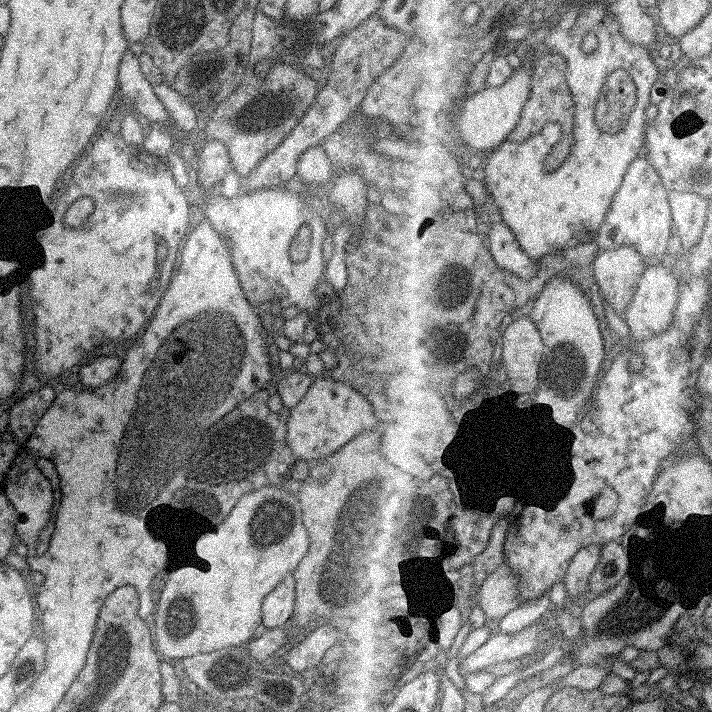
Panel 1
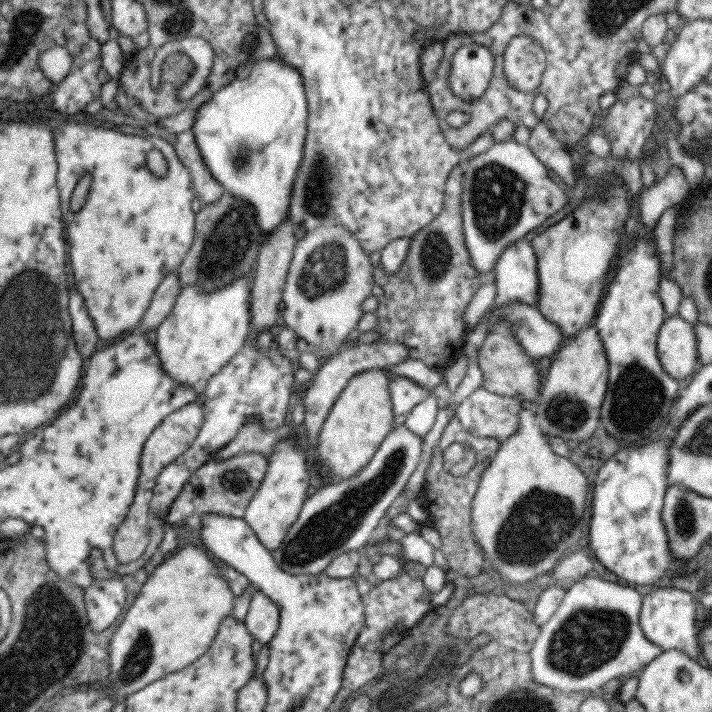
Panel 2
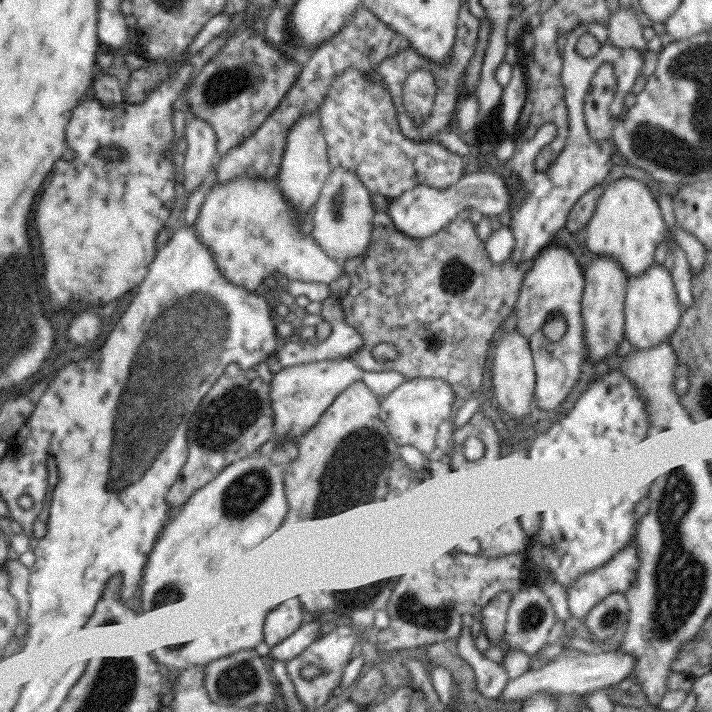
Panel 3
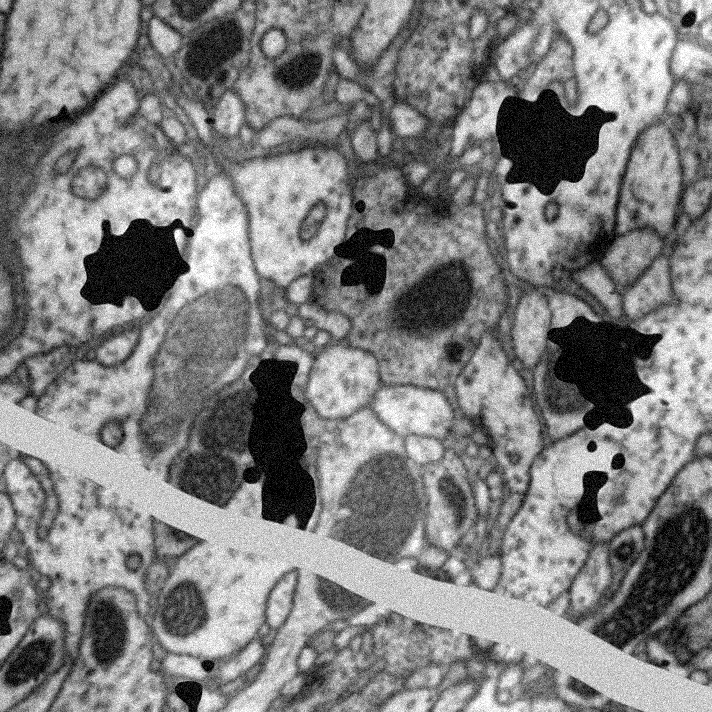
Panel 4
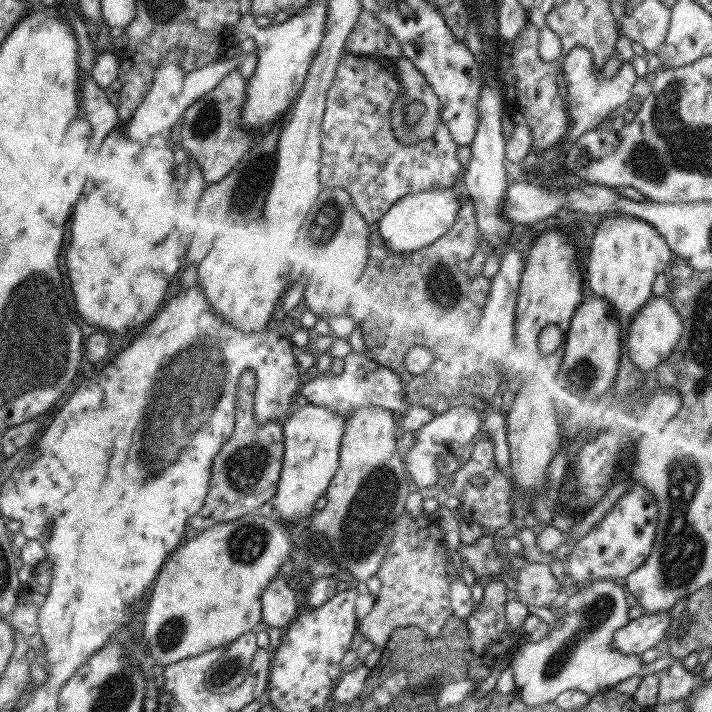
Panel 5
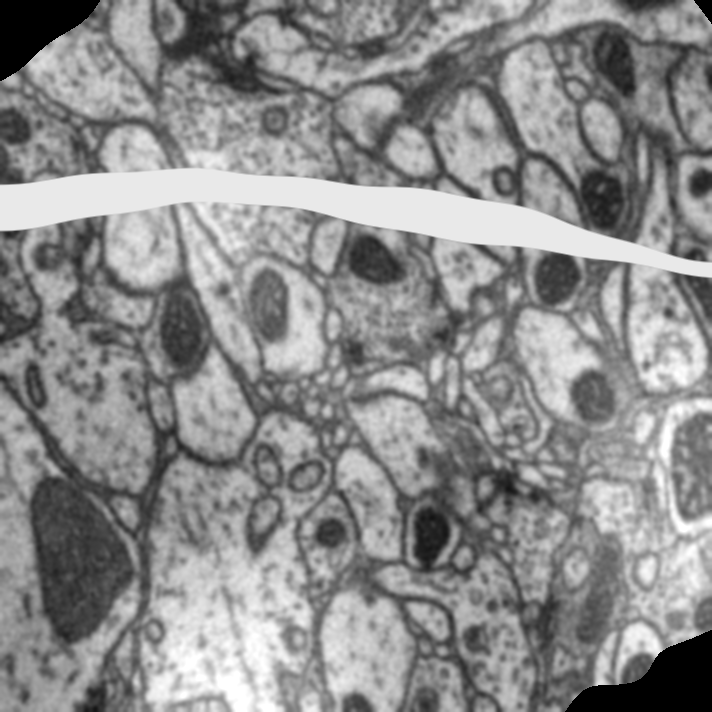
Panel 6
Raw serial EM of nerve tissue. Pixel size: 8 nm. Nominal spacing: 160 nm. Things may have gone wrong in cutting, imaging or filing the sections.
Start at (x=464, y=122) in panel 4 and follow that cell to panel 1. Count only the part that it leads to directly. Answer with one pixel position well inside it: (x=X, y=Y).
(x=488, y=117)

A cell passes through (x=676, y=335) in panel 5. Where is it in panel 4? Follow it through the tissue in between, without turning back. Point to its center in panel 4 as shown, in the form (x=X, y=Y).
(x=653, y=288)

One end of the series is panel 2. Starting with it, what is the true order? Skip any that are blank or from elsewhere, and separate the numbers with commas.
2, 6, 5, 3, 1, 4

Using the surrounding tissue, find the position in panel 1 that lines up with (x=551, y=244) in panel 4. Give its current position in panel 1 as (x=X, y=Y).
(x=546, y=247)

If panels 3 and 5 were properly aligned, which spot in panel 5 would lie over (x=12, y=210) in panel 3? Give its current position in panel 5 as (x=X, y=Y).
(x=31, y=245)

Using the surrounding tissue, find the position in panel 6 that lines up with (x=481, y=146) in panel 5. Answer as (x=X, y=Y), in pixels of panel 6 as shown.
(x=341, y=91)

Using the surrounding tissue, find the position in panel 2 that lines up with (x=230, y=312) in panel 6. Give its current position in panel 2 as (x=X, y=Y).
(x=290, y=235)

